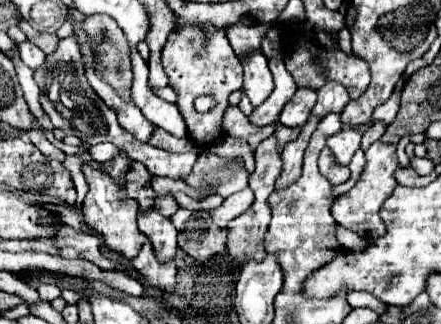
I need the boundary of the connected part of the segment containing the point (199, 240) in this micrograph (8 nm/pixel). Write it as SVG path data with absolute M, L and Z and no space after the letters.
M178 209L172 215L172 223L178 229L178 247L200 263L226 249L228 229L220 229L208 211L188 215L184 209Z

